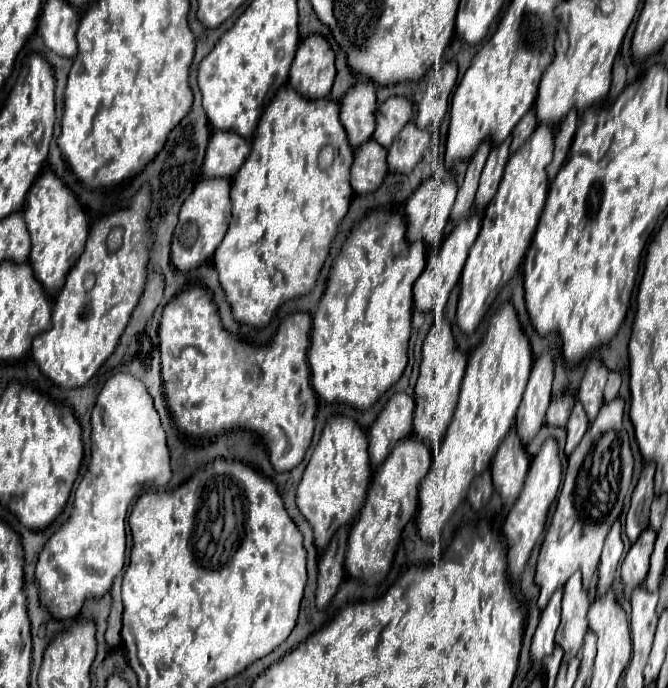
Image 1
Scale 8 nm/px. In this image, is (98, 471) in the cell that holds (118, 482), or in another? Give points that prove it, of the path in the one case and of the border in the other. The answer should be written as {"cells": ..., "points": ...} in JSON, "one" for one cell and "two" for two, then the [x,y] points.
{"cells":"one","points":[[109,474],[100,465]]}

